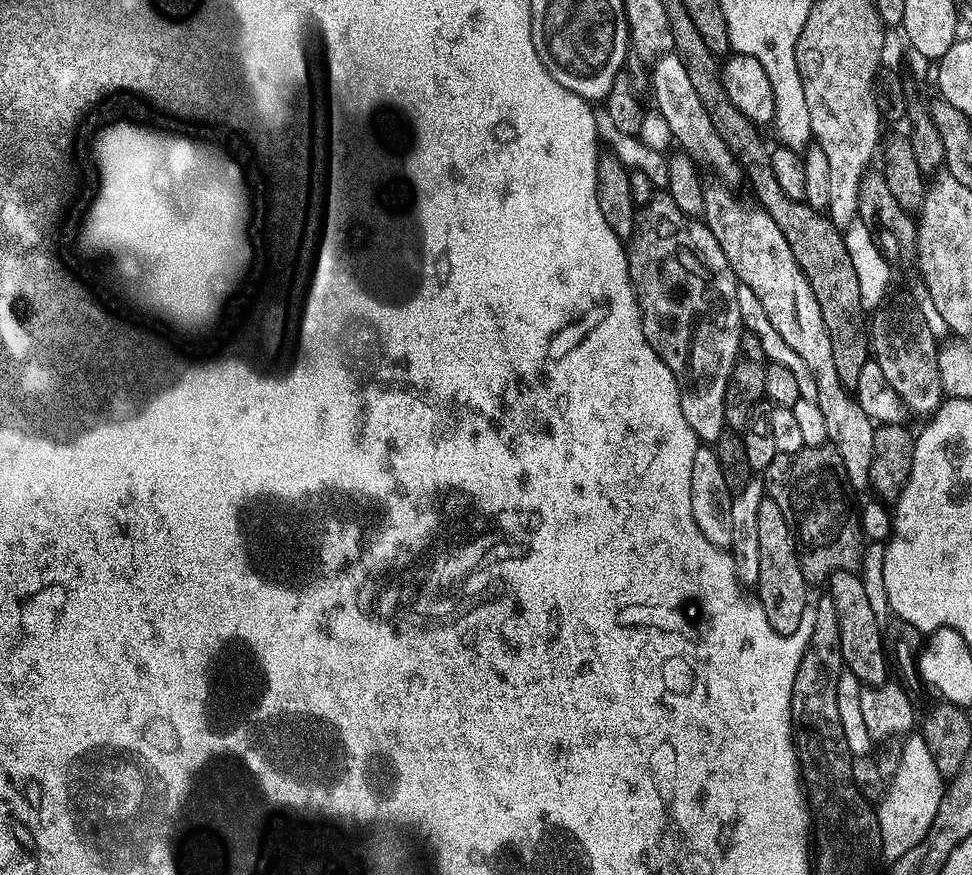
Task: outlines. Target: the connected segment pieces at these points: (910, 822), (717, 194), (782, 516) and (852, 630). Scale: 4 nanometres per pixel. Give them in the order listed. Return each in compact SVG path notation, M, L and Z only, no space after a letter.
M912 734L904 740L904 753L902 754L902 762L898 766L898 770L894 774L894 778L890 782L887 792L884 793L883 803L879 805L878 815L880 817L881 833L888 832L920 832L916 834L927 833L928 827L932 825L932 820L938 815L938 808L934 805L945 799L946 796L946 780L940 775L938 766L934 766L934 758L930 754L930 750L926 746L923 735Z
M712 186L704 190L702 219L714 238L718 238L718 246L722 246L722 254L726 254L726 262L730 262L730 270L734 270L737 281L754 290L758 302L766 306L766 314L774 330L778 330L786 346L790 346L790 350L796 351L802 362L810 366L810 374L814 374L814 382L818 382L815 401L822 410L822 418L826 418L828 444L838 450L842 466L846 466L849 485L856 490L867 489L877 425L838 378L834 349L830 347L830 334L826 334L826 322L822 322L822 310L818 310L818 298L814 298L814 290L810 290L810 282L806 274L802 274L782 230L778 230L770 214L754 206L744 208L732 193Z
M765 498L762 506L758 506L758 578L754 585L755 595L758 597L762 607L766 610L766 618L770 622L770 626L774 626L774 630L783 636L789 636L795 632L799 632L800 624L805 620L807 610L810 608L810 600L808 604L808 588L810 581L802 574L802 566L800 565L800 553L794 535L794 529L790 523L790 517L786 515L778 506L778 502Z
M833 572L827 577L827 599L831 600L836 617L838 618L838 634L840 635L840 649L847 671L858 678L861 685L871 686L882 684L889 679L884 669L886 653L884 650L884 637L882 635L882 621L874 614L870 601L866 598L866 586L862 586L859 575L854 572Z

